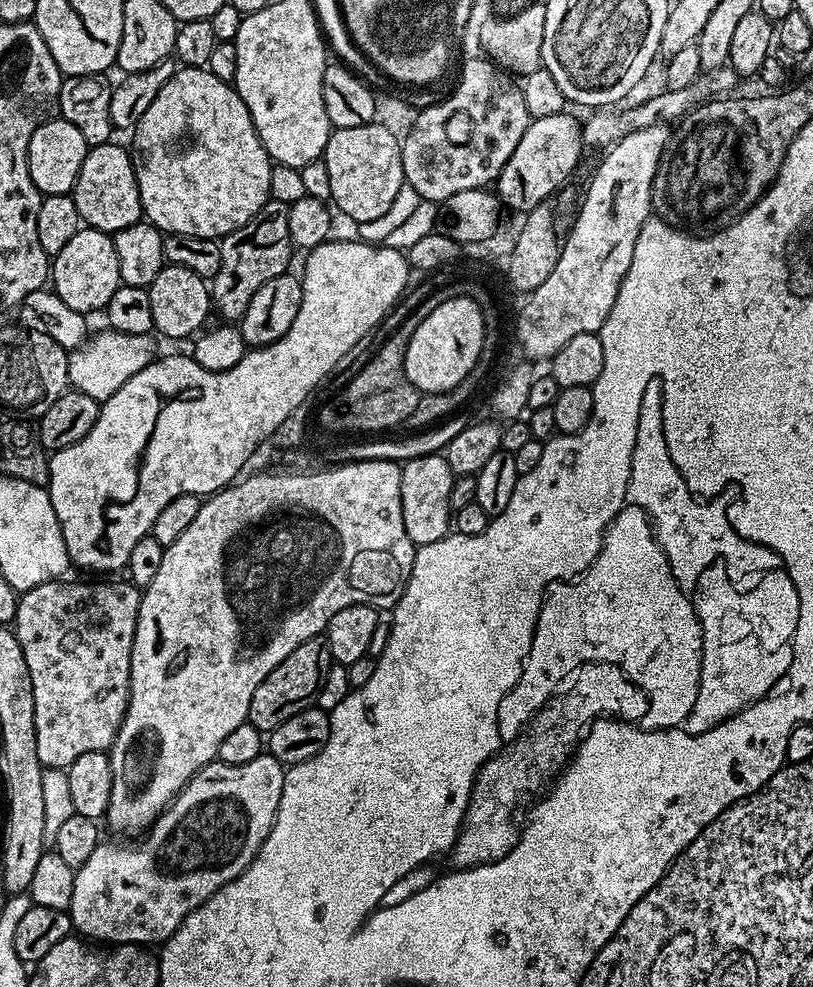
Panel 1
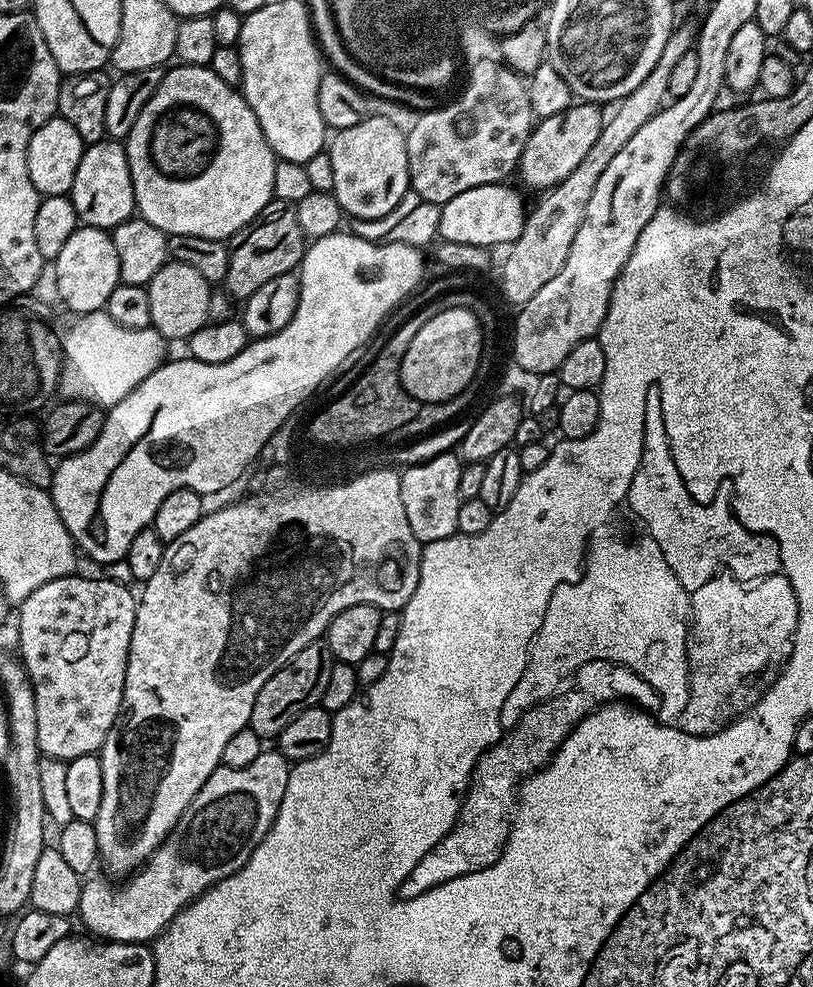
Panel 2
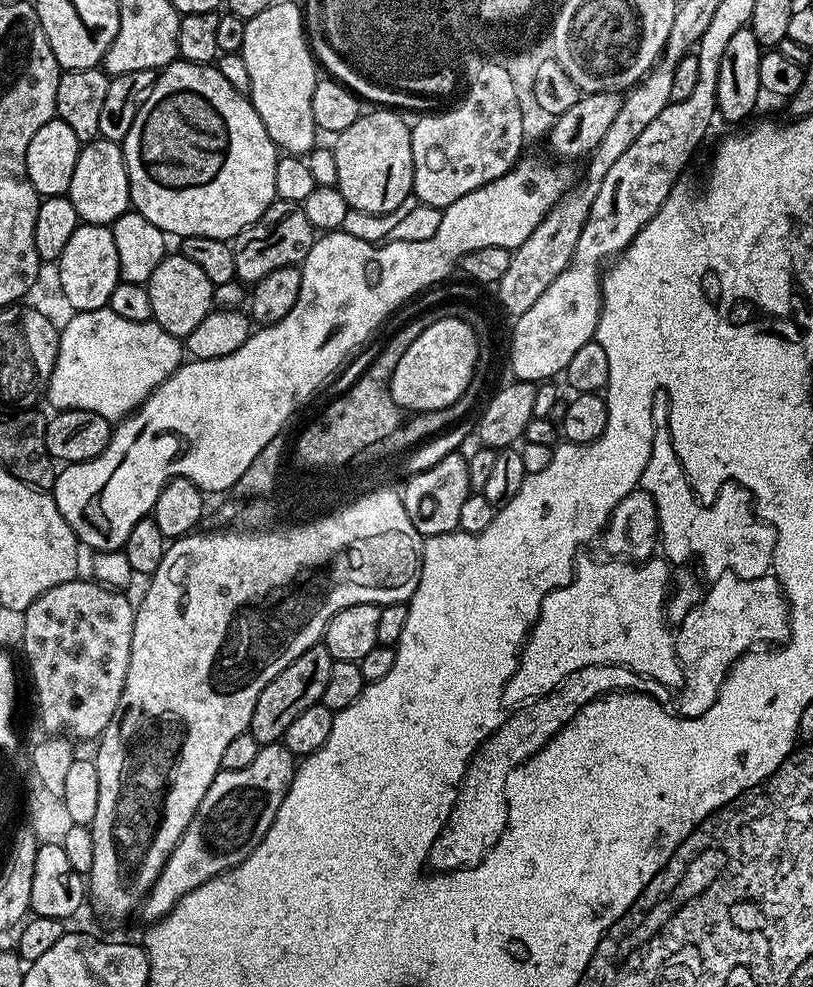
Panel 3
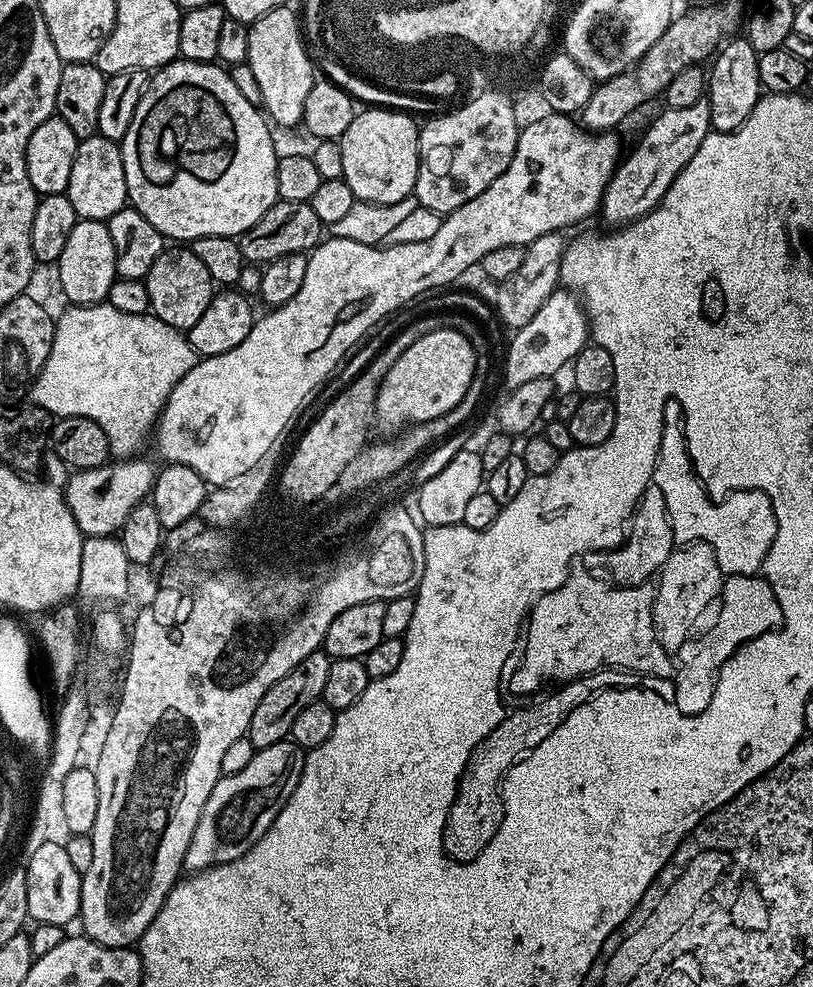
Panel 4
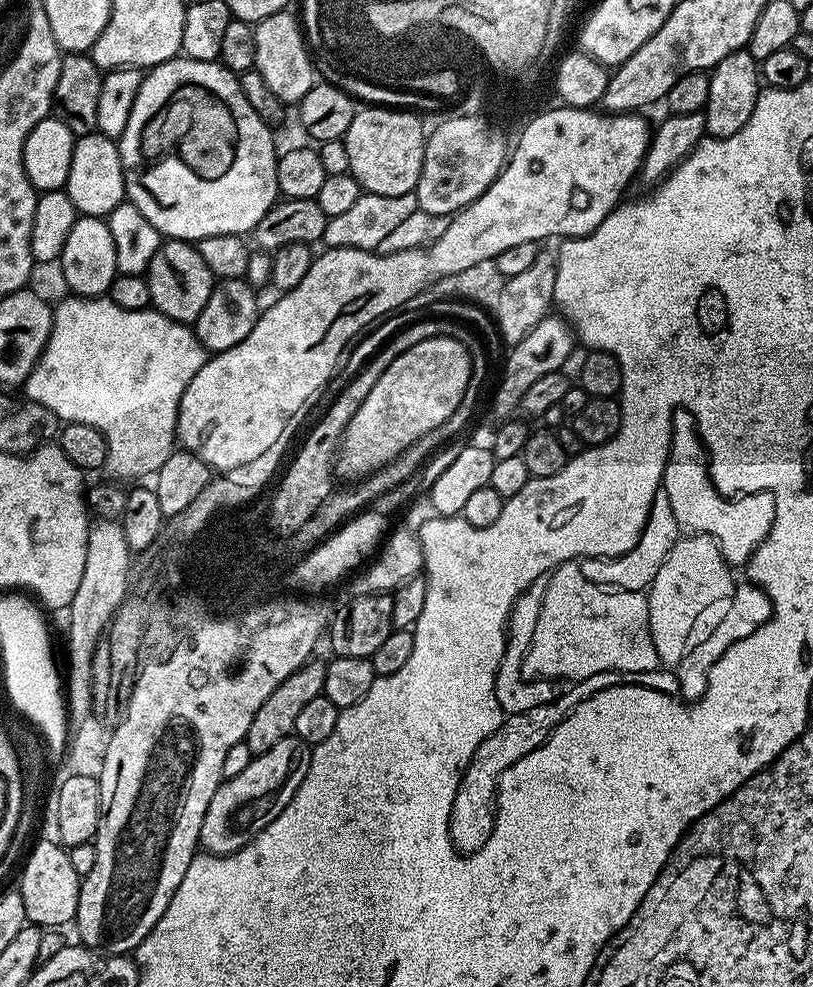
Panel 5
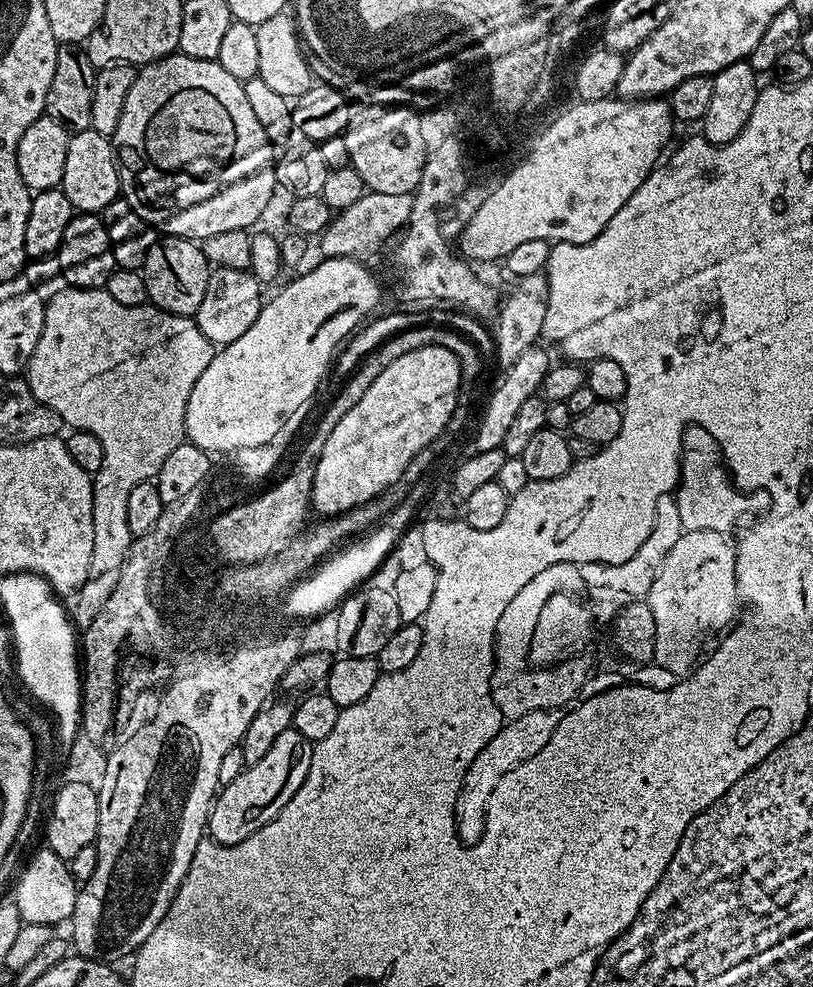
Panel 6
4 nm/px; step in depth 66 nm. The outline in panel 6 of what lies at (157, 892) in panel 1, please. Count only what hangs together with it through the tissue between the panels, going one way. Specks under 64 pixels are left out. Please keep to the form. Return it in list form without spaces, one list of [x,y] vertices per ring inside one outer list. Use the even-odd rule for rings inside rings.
[[[288,728],[278,739],[274,746],[262,759],[247,765],[234,782],[223,785],[212,802],[212,810],[208,813],[207,835],[217,844],[237,844],[250,834],[262,830],[266,822],[270,822],[294,798],[298,786],[306,782],[306,774],[310,770],[313,741],[302,738],[293,728]]]

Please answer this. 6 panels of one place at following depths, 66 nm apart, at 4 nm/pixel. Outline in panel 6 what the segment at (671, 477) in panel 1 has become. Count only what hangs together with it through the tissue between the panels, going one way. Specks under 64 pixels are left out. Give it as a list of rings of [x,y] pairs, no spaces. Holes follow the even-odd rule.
[[[689,424],[682,434],[680,443],[680,478],[674,489],[678,518],[682,518],[685,532],[694,530],[714,530],[731,533],[731,528],[743,516],[755,512],[769,511],[772,496],[764,488],[744,491],[730,479],[723,452],[710,430],[697,424]]]

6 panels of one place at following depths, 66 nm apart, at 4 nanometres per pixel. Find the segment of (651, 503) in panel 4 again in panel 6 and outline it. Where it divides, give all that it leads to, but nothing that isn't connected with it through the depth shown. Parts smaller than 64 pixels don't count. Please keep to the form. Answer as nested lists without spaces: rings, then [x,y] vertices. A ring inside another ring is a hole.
[[[665,494],[662,498],[658,498],[654,526],[650,530],[646,542],[642,542],[642,546],[638,546],[635,554],[630,558],[626,558],[626,562],[618,562],[617,564],[586,562],[580,565],[582,582],[589,589],[605,588],[608,592],[617,592],[620,596],[628,596],[624,598],[647,597],[650,586],[654,586],[654,578],[658,574],[658,566],[662,566],[662,558],[666,558],[666,554],[670,554],[674,542],[678,542],[680,533],[683,531],[682,518],[678,518],[675,495]]]

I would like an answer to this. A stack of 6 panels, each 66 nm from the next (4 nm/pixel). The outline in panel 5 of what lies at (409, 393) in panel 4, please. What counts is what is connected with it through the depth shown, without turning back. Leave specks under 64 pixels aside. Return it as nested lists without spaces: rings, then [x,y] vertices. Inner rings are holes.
[[[431,336],[418,346],[410,346],[406,354],[394,358],[386,366],[382,378],[378,378],[374,390],[366,394],[366,402],[358,406],[354,418],[344,431],[344,437],[340,440],[340,447],[334,457],[334,472],[337,477],[344,480],[359,481],[361,478],[369,477],[378,471],[384,464],[397,459],[412,444],[418,442],[423,435],[428,434],[450,418],[462,402],[463,395],[471,382],[472,355],[462,342],[452,336]]]

